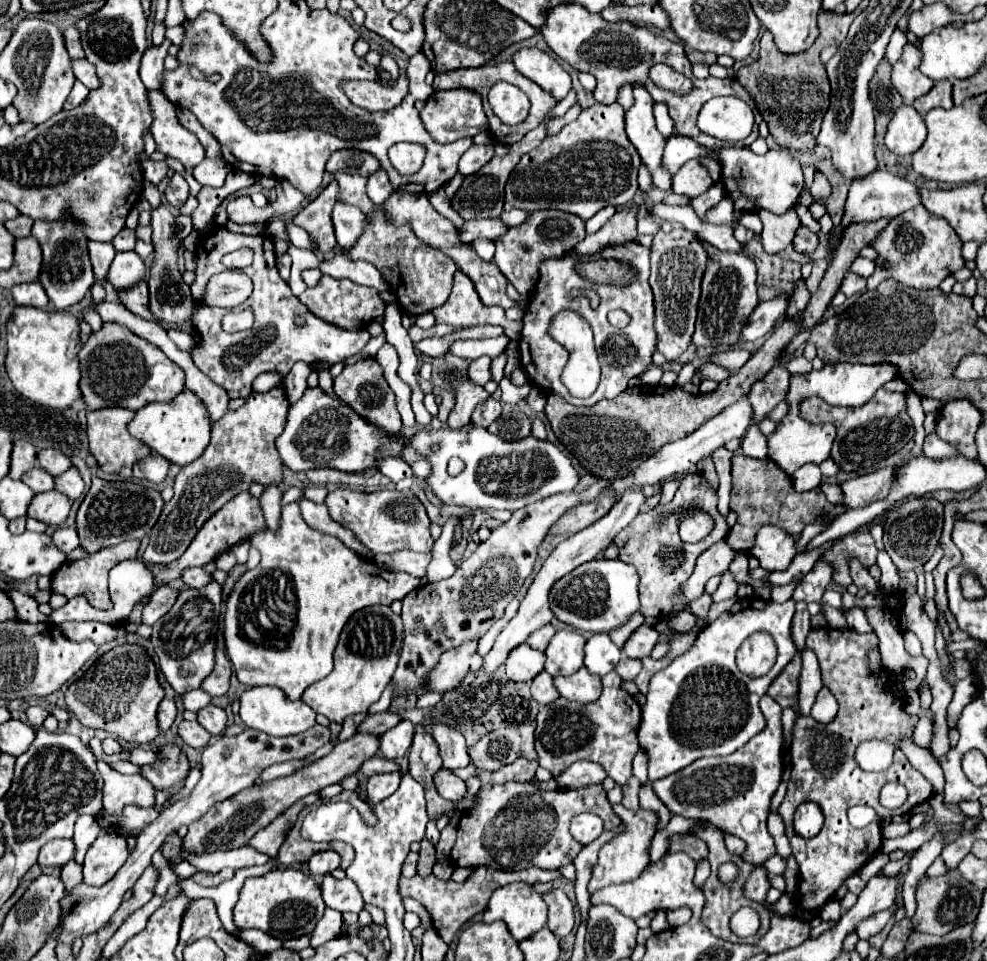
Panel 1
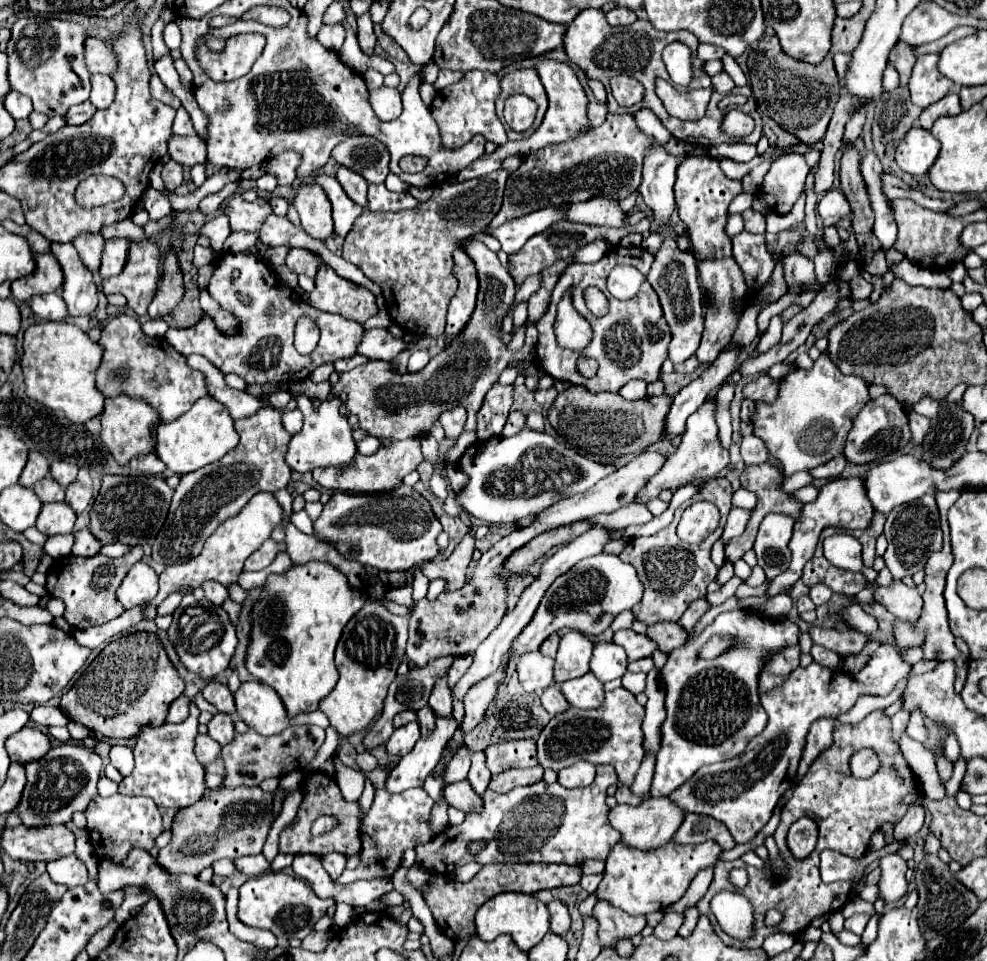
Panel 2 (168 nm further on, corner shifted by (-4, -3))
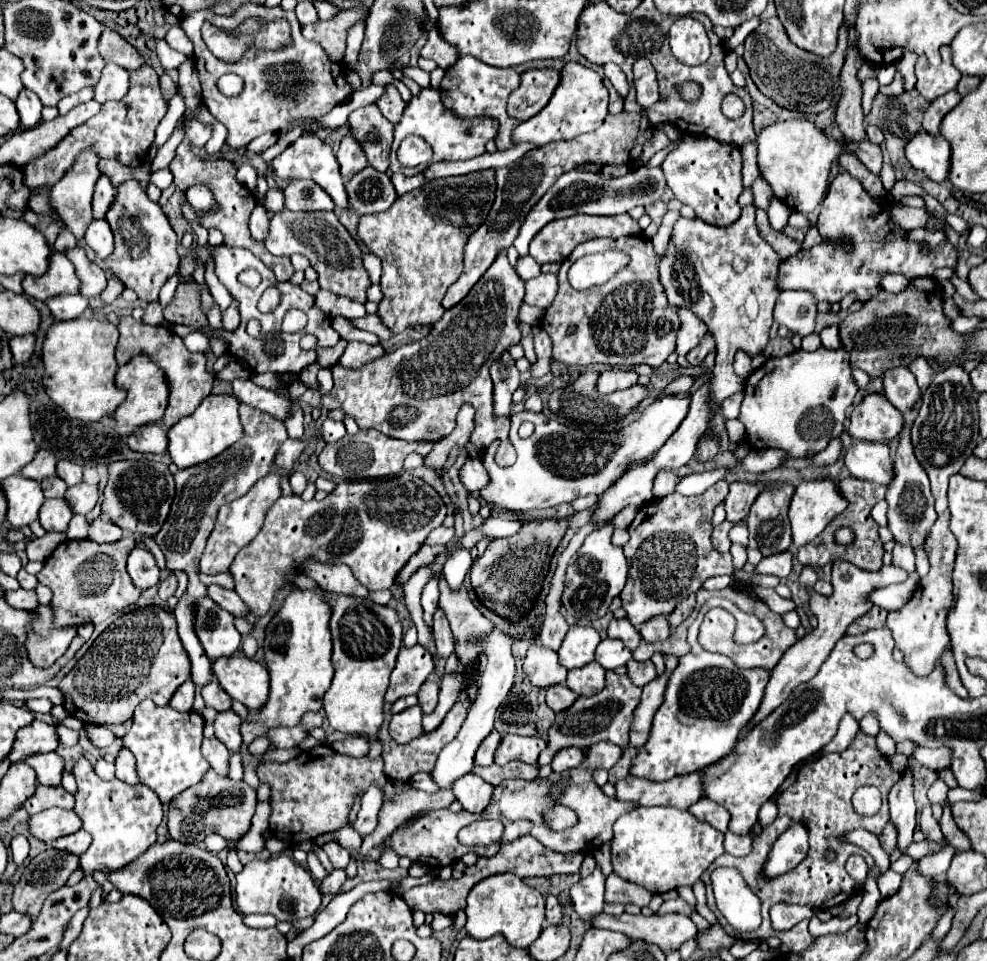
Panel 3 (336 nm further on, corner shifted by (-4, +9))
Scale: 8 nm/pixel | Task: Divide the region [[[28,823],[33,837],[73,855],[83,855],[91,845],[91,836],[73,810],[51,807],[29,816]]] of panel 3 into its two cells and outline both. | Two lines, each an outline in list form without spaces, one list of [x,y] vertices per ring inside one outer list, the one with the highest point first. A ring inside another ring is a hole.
[[[51,807],[29,816],[28,823],[33,837],[48,845],[83,828],[83,822],[76,812],[60,807]]]
[[[84,828],[72,835],[64,836],[60,840],[54,841],[51,847],[71,852],[73,855],[81,856],[91,845],[91,836]]]

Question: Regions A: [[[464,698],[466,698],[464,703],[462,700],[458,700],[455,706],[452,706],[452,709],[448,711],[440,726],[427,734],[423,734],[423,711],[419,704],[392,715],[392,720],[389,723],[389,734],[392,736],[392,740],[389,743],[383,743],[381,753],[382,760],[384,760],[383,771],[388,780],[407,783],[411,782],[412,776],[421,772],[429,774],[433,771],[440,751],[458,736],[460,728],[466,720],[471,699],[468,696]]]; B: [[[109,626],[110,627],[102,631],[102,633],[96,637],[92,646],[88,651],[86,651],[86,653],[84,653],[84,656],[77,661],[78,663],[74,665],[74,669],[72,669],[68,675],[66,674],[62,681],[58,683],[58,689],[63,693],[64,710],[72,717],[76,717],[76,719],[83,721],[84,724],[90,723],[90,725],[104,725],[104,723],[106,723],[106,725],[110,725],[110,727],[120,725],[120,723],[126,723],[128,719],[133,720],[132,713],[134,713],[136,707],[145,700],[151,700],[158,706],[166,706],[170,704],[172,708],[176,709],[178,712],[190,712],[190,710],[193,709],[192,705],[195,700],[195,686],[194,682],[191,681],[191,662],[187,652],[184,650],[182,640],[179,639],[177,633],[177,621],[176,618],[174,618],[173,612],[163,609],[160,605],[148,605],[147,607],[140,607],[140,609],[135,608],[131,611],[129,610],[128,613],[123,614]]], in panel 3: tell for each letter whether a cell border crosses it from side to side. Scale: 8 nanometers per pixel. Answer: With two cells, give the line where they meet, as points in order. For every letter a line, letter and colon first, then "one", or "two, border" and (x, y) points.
A: two, border (422, 734), (404, 743), (392, 740)
B: two, border (190, 679), (188, 678), (171, 695), (169, 703)

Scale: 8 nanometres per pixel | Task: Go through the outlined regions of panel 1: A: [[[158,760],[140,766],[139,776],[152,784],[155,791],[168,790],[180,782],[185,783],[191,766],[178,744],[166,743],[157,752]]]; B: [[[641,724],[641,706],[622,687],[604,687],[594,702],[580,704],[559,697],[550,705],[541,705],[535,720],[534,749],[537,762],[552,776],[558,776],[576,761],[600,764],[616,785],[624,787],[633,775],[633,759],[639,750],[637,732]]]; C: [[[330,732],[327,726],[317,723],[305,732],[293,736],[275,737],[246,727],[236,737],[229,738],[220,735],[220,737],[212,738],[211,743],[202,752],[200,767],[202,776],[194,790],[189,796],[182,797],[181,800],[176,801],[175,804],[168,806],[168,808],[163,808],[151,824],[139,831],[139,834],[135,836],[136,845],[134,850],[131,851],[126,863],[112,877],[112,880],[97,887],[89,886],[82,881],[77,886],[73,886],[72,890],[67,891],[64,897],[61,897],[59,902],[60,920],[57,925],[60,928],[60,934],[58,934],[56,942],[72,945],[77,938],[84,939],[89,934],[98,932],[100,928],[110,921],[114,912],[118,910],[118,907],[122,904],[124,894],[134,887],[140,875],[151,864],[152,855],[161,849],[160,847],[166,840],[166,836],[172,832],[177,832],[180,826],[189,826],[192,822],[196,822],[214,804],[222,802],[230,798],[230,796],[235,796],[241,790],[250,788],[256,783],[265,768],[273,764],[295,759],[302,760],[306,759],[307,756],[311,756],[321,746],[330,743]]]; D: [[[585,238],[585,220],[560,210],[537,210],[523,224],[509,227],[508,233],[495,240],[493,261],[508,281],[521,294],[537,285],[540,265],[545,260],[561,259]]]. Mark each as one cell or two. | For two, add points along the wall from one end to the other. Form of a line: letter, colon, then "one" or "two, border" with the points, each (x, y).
A: one
B: one
C: one
D: one

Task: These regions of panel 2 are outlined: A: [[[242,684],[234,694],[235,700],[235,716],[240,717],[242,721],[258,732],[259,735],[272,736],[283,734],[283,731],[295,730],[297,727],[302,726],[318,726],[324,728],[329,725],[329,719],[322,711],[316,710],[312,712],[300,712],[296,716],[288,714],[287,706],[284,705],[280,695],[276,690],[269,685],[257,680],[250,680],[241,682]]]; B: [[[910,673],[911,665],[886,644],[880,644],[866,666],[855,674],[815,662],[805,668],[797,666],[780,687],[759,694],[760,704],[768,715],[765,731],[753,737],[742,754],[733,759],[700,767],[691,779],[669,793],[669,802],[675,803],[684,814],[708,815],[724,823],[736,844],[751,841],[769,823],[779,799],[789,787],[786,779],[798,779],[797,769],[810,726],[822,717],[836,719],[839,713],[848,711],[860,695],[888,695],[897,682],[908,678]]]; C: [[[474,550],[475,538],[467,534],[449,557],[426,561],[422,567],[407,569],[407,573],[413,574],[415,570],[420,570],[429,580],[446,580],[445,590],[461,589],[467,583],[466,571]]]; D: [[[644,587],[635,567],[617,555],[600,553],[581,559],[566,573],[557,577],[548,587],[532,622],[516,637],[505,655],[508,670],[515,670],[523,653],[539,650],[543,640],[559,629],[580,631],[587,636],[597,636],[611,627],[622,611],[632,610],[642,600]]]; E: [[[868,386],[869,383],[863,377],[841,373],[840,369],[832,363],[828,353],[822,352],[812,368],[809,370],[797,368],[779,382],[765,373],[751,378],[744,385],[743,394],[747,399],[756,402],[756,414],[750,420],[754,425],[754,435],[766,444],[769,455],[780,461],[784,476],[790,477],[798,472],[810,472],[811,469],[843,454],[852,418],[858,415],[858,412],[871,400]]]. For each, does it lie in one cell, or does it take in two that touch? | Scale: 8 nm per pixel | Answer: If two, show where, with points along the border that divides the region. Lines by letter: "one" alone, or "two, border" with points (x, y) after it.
A: one
B: one
C: one
D: one
E: two, border (779, 382), (778, 397), (774, 402), (756, 402)

